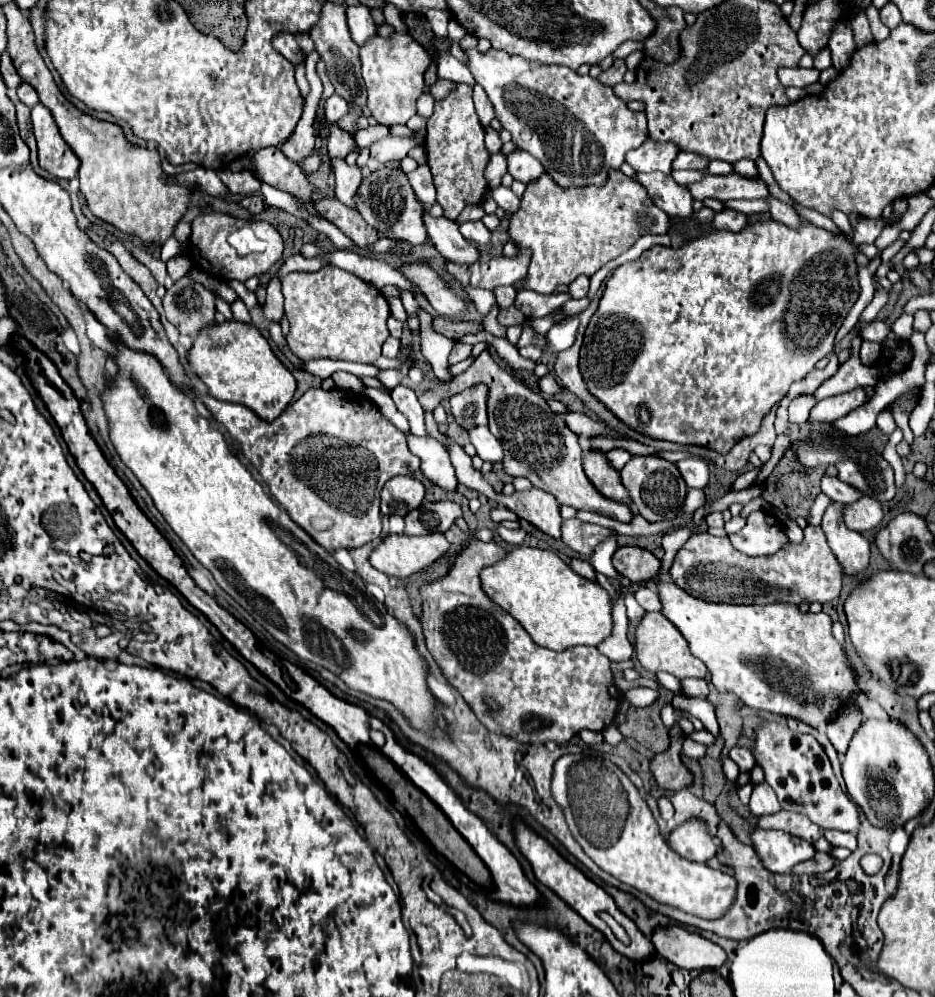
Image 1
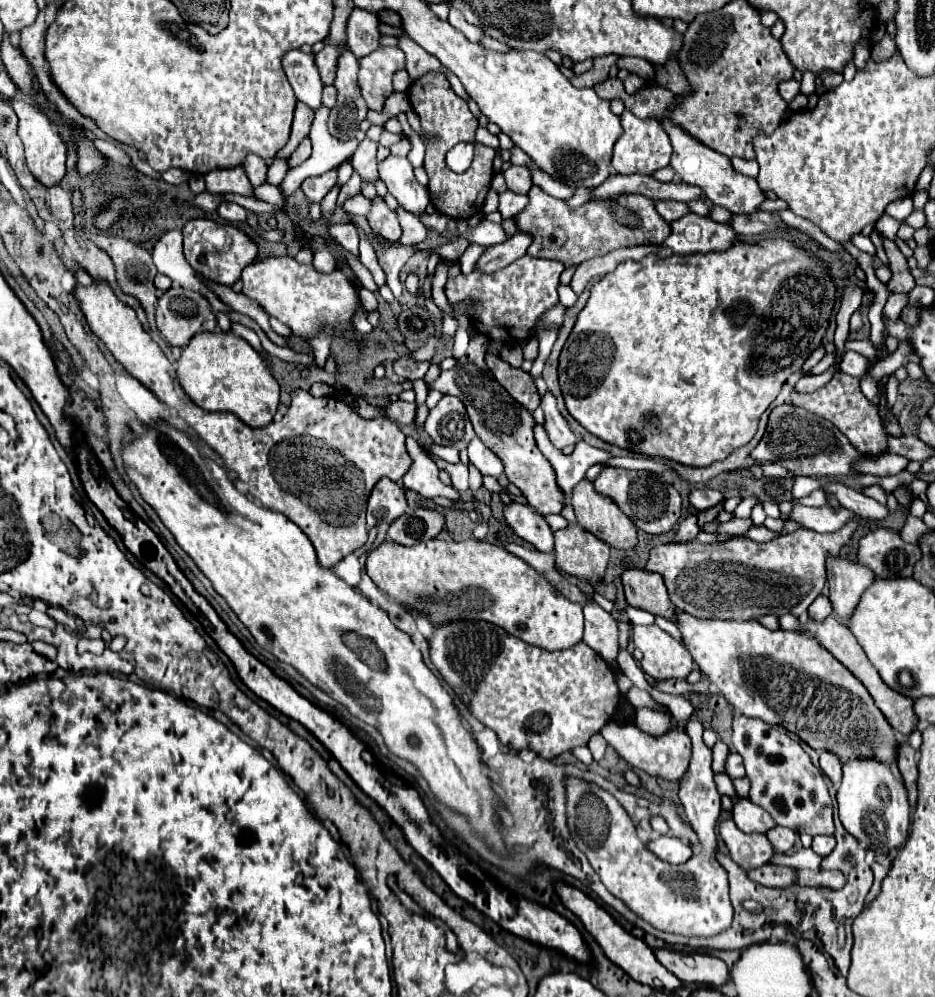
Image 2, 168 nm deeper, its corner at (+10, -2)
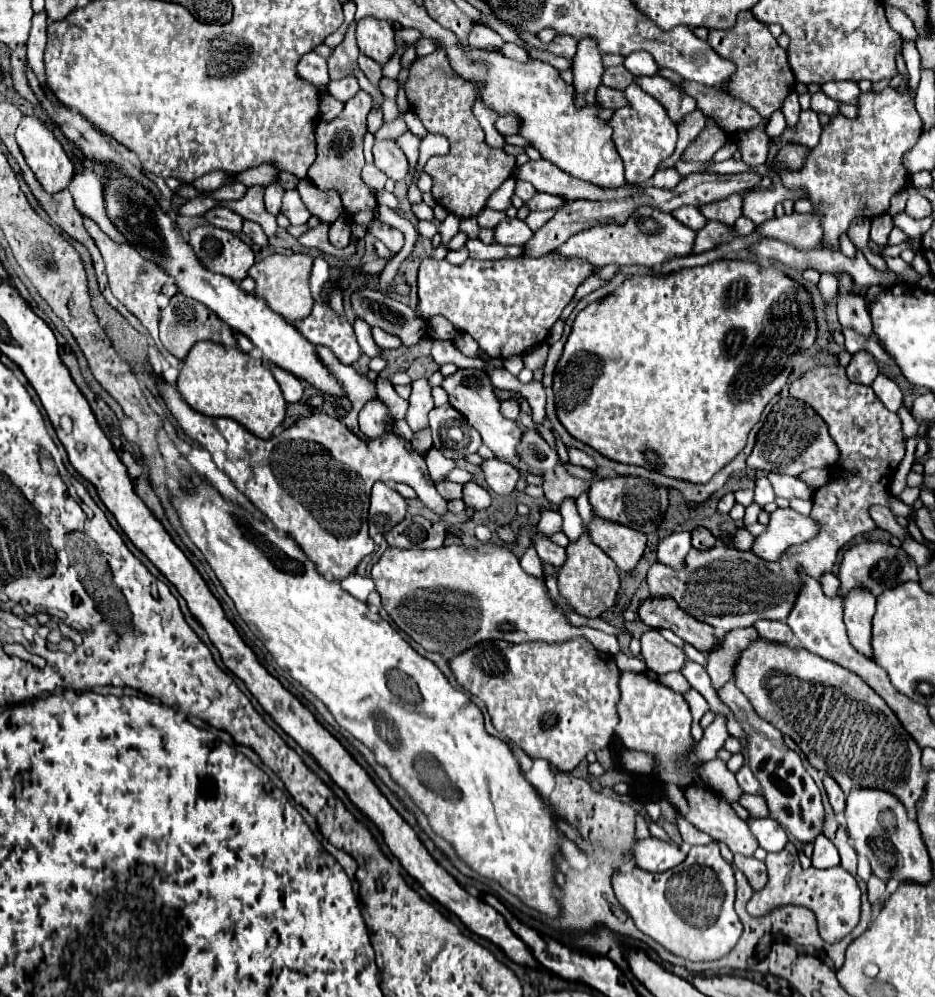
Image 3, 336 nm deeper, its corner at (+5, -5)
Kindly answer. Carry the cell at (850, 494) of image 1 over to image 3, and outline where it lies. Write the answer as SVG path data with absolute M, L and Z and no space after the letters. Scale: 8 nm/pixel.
M873 506L873 508L871 508L871 518L875 520L875 524L877 524L879 528L887 530L887 532L893 534L895 538L899 538L901 542L903 542L905 538L909 538L907 528L903 528L903 526L897 524L897 518L893 516L893 512L891 512L887 506Z

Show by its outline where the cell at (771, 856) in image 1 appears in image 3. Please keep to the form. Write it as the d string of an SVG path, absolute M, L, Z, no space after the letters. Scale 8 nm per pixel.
M637 672L621 674L619 692L619 724L615 728L615 734L619 736L623 748L633 752L645 752L653 758L655 776L661 780L667 800L687 822L691 822L701 832L711 834L715 840L727 844L733 854L753 856L759 844L749 832L749 826L735 814L731 804L723 800L721 794L717 794L701 780L699 768L695 764L687 764L689 752L695 748L697 742L691 736L691 710L683 694L673 692L665 684L649 680L645 674Z

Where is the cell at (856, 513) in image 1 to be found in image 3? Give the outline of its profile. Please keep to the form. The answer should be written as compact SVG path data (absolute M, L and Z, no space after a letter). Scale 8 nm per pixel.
M777 508L769 514L767 530L755 536L749 552L775 562L789 546L803 544L817 534L817 522L811 516L801 516L791 508Z

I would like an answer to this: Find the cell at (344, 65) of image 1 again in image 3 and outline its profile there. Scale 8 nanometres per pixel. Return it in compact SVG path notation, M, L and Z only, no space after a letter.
M359 90L351 100L345 102L343 112L331 120L329 124L317 126L317 160L309 168L307 178L319 188L319 190L337 190L343 202L347 218L353 220L353 216L359 210L375 210L377 198L369 190L369 186L361 178L361 170L365 164L363 158L363 138L367 134L367 114L371 110L371 96L363 90Z

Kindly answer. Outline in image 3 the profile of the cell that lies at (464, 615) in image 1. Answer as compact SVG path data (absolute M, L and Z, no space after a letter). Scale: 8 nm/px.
M571 638L569 642L547 644L547 642L523 642L511 644L501 640L481 642L467 652L451 660L457 682L481 698L493 720L493 726L503 732L513 744L521 746L533 760L543 758L561 772L571 772L587 752L605 748L619 722L617 698L619 698L619 676L621 670L611 654L599 652L587 638Z

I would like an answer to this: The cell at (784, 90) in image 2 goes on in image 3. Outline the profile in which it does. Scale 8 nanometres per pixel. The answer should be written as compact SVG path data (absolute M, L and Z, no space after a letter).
M791 92L791 94L785 98L781 110L783 110L783 114L785 114L787 128L795 128L795 124L799 122L799 112L801 112L799 102L797 102L797 92Z

